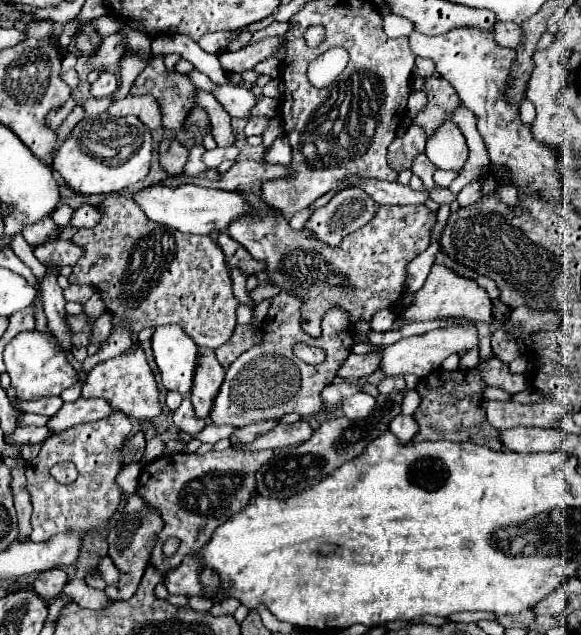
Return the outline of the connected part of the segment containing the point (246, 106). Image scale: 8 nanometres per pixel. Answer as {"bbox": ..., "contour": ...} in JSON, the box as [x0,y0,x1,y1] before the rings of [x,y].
{"bbox":[214,85,254,117],"contour":[[[220,85],[214,91],[214,97],[224,105],[224,109],[230,113],[230,117],[248,117],[252,105],[254,105],[254,95],[250,89],[242,87],[232,87],[232,85]]]}

